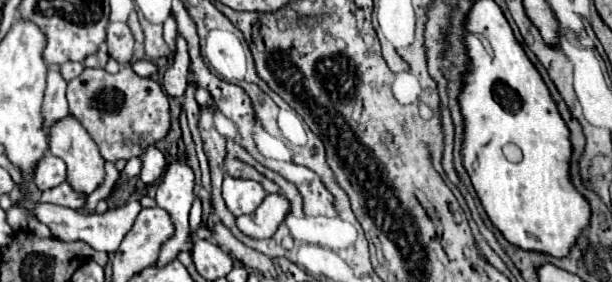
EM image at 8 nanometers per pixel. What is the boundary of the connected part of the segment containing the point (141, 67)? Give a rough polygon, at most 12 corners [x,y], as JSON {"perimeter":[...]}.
{"perimeter":[[147,60],[133,62],[135,74],[149,78],[157,72],[157,66]]}

